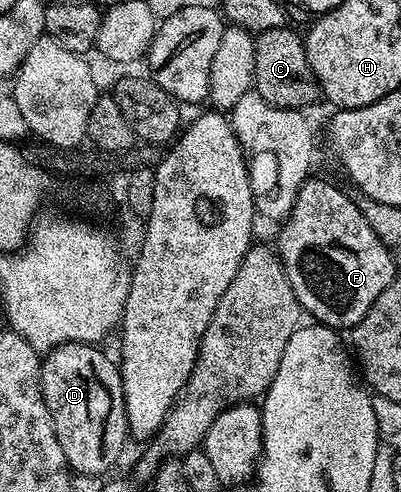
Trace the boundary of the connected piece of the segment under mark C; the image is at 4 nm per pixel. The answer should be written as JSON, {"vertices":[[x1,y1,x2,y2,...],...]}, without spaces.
{"vertices":[[291,26,271,28,256,36,254,74,254,91,275,108,308,110,316,99,321,99,320,84,310,70,310,62,306,58,304,36,296,33]]}

